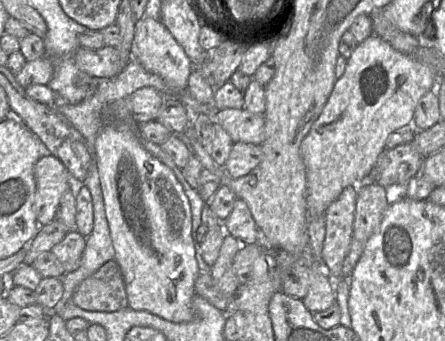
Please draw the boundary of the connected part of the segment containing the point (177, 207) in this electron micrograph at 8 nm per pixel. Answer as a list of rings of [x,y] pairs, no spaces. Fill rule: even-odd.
[[[137,122],[107,123],[96,137],[93,146],[93,155],[95,165],[99,173],[105,205],[105,213],[115,250],[114,260],[118,263],[123,275],[128,307],[137,311],[148,311],[168,321],[176,323],[191,321],[194,318],[194,311],[192,307],[192,298],[195,295],[194,284],[197,276],[200,273],[200,270],[196,260],[195,244],[192,237],[192,217],[190,203],[182,185],[168,166],[163,164],[145,149],[139,135],[139,124]]]

